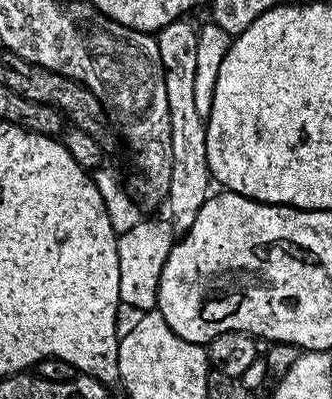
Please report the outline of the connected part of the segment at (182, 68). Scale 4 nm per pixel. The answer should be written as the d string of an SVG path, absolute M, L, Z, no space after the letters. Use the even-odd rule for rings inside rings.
M188 19L170 23L165 29L155 34L158 43L158 55L162 55L162 67L166 79L166 100L170 102L170 191L166 198L167 216L177 230L187 231L198 219L198 211L202 211L202 203L206 203L214 189L212 172L206 159L206 119L198 115L198 106L194 103L194 71L198 71L198 35L200 29L192 26Z

